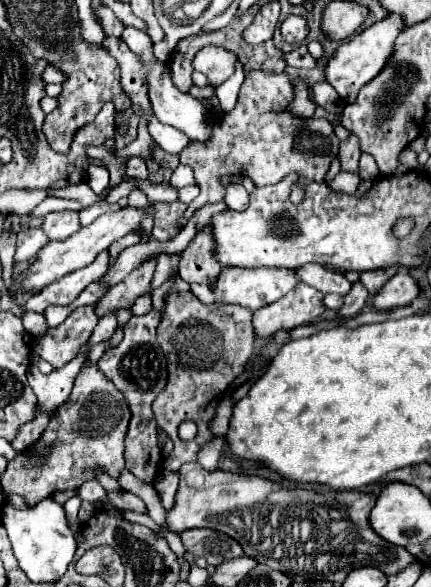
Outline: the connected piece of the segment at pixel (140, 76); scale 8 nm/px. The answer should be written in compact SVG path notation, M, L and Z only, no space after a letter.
M108 35L102 41L102 47L118 61L122 71L122 87L132 99L132 103L140 105L144 111L144 117L152 115L150 99L148 99L148 67L144 67L140 55L130 53L130 49L114 35Z

